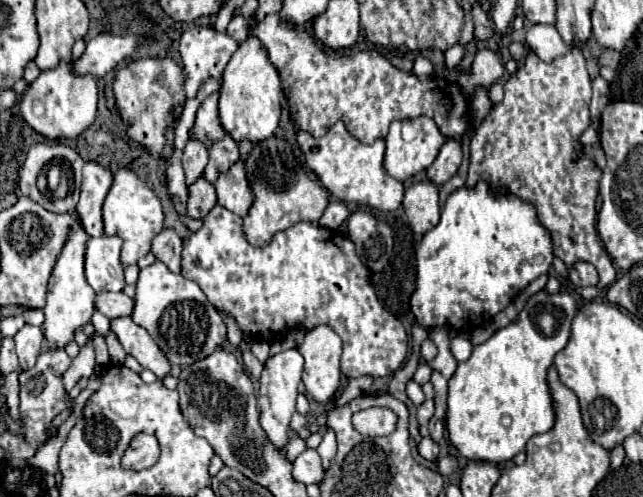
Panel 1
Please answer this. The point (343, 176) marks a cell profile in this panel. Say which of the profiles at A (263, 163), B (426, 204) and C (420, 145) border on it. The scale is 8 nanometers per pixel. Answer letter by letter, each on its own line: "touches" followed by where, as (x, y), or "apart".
A: touches (315, 176)
B: touches (402, 198)
C: touches (384, 168)

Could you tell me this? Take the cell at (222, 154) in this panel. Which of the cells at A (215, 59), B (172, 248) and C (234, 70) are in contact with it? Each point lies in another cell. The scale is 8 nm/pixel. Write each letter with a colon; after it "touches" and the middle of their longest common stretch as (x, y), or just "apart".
A: apart
B: apart
C: touches (232, 139)

